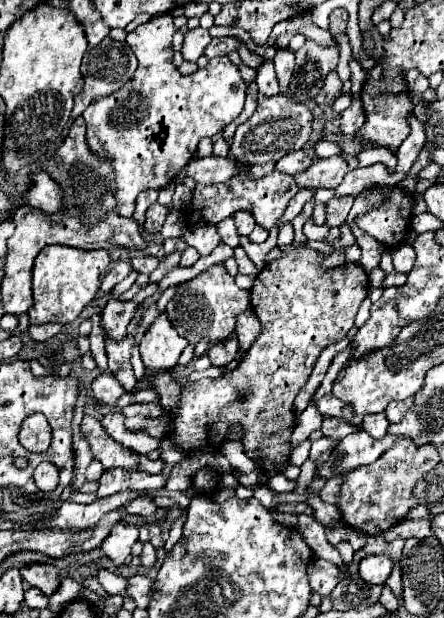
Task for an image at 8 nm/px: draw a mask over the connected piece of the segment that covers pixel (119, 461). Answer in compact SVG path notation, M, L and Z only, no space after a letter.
M84 416L82 424L80 424L80 432L88 441L93 458L101 462L104 468L118 466L118 468L126 468L126 470L136 470L138 454L132 452L130 448L120 446L116 440L112 440L96 418Z

